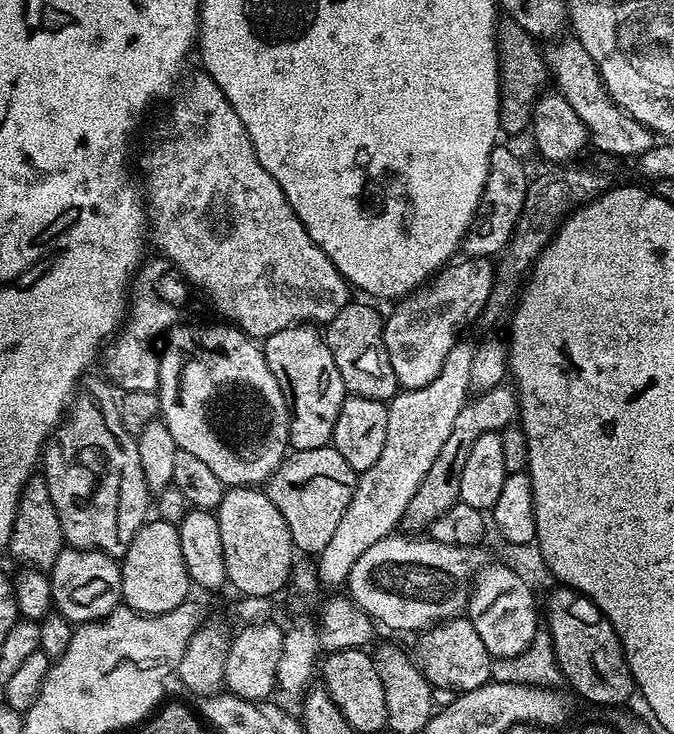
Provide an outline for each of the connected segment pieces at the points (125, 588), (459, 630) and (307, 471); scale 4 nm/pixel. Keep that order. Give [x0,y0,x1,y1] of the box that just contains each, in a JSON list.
[[120,519,190,616],[418,620,494,694],[266,446,358,554]]

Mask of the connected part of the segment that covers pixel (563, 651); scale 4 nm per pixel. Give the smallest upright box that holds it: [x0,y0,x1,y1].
[548,586,634,704]

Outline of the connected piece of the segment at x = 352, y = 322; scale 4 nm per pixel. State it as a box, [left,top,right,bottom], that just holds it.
[326,302,398,401]

